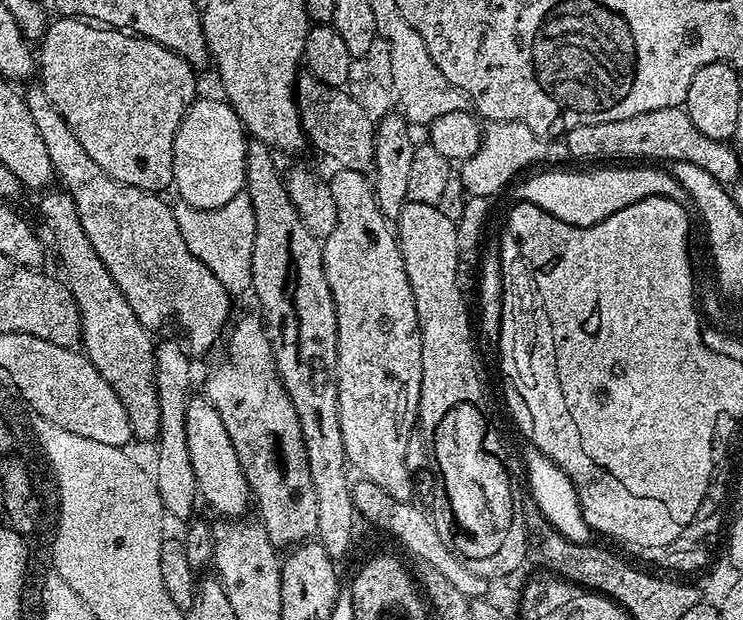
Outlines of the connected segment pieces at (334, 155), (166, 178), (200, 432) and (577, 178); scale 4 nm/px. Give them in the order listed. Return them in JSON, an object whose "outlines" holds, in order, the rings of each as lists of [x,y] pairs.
{"outlines":[[[[307,74],[296,77],[296,106],[300,115],[300,124],[304,127],[304,135],[309,145],[313,144],[328,160],[333,160],[336,168],[345,168],[355,172],[367,173],[372,168],[372,137],[373,129],[365,110],[344,88],[331,88],[318,78]]],[[[56,18],[45,28],[44,38],[38,44],[38,76],[39,72],[39,87],[54,104],[54,110],[58,110],[66,126],[70,126],[82,150],[86,150],[110,178],[157,194],[173,183],[175,132],[198,96],[197,73],[187,60],[158,42],[124,30],[97,26],[80,18]]],[[[203,398],[189,399],[184,410],[184,434],[182,446],[188,452],[188,462],[193,468],[193,481],[196,484],[195,495],[205,500],[220,518],[228,518],[239,508],[249,507],[250,493],[248,484],[244,481],[244,472],[236,458],[226,428],[212,405]]],[[[596,166],[593,172],[540,172],[516,188],[517,201],[533,204],[567,224],[585,228],[602,218],[651,196],[665,196],[674,202],[689,203],[686,190],[660,166]]]]}

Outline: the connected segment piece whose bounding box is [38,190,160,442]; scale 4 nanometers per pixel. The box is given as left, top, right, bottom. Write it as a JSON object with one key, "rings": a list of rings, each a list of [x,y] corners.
{"rings":[[[48,190],[43,193],[44,196],[40,200],[40,226],[38,224],[38,235],[46,245],[47,251],[49,253],[52,252],[56,255],[56,272],[55,275],[58,277],[61,284],[63,284],[64,289],[70,294],[70,298],[74,300],[74,306],[78,308],[78,314],[80,316],[80,344],[82,345],[83,355],[91,362],[94,370],[98,372],[108,383],[109,387],[112,388],[113,394],[117,399],[120,400],[121,407],[124,408],[124,413],[128,418],[128,426],[133,437],[136,436],[140,440],[145,440],[145,442],[151,442],[157,435],[159,435],[160,431],[160,407],[158,406],[158,400],[156,398],[156,360],[154,357],[154,340],[151,340],[149,333],[141,327],[140,323],[137,322],[136,316],[133,315],[130,310],[130,306],[126,302],[124,295],[120,293],[118,290],[116,283],[112,281],[110,278],[110,274],[106,270],[104,266],[102,266],[102,260],[98,258],[96,254],[94,254],[94,250],[90,246],[90,240],[86,238],[86,232],[82,230],[82,224],[78,222],[78,216],[76,214],[76,207],[74,206],[74,202],[70,197],[68,197],[68,193],[63,190],[55,190],[56,192],[52,192],[53,190]]]}

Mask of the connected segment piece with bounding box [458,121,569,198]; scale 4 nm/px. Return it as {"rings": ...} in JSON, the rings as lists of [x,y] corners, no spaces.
{"rings":[[[497,121],[489,123],[487,127],[482,132],[480,149],[470,160],[463,161],[458,168],[462,186],[468,196],[492,198],[495,192],[502,191],[504,186],[526,166],[540,160],[569,159],[567,143],[542,139],[524,123]]]}

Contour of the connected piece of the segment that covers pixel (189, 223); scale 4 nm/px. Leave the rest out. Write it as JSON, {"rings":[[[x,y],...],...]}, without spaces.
{"rings":[[[246,194],[232,197],[218,209],[189,208],[176,202],[171,205],[174,218],[190,254],[206,265],[224,289],[239,298],[252,287],[252,251],[254,250],[254,208]]]}

